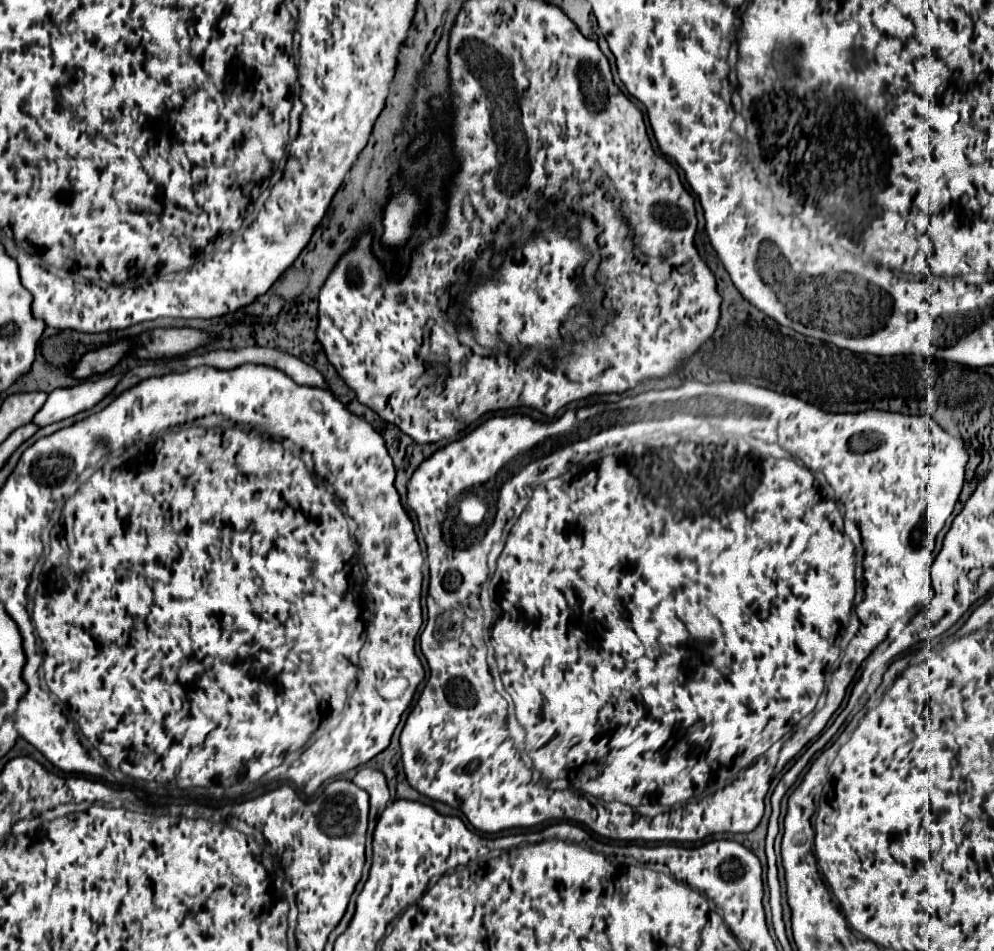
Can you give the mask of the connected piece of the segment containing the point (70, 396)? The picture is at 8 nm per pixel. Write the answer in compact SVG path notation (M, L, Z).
M120 375L100 379L100 381L86 381L82 385L70 387L70 389L56 389L48 395L48 401L44 403L40 413L36 413L32 423L44 427L44 425L56 423L60 419L72 417L80 411L92 409L106 393L110 393L116 387L118 381L120 381Z

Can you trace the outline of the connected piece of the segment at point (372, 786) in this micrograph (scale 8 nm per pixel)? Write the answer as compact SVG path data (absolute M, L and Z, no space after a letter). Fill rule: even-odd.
M360 769L354 777L354 783L370 795L370 821L374 825L390 801L386 777L376 769Z

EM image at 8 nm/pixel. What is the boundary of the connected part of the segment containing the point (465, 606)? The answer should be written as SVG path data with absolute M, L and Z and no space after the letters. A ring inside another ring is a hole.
M683 381L683 382L682 382L682 384L681 384L681 385L680 385L680 386L678 386L678 387L670 387L670 388L668 388L668 389L650 389L650 390L649 390L649 391L646 391L646 393L642 393L642 395L638 395L638 397L626 397L626 398L624 398L624 399L622 399L622 400L621 400L621 401L618 401L618 402L616 402L616 403L612 403L612 411L618 411L618 410L619 410L619 409L620 409L620 410L625 410L625 409L626 409L626 410L627 410L627 409L628 409L628 413L602 413L602 412L603 412L603 410L598 410L598 411L594 411L594 410L592 410L592 406L586 406L586 407L584 407L584 409L578 409L578 411L572 411L572 409L570 409L570 411L566 411L566 413L564 413L564 415L562 415L562 417L558 417L558 419L556 419L556 421L550 421L550 423L538 423L538 421L532 421L532 419L530 419L530 417L522 417L522 415L508 415L508 417L492 417L492 419L488 419L488 421L486 421L486 423L484 423L484 425L480 425L480 427L478 427L478 429L474 429L474 431L472 431L472 433L468 433L468 435L466 435L466 437L462 437L462 439L460 439L460 441L454 441L454 443L450 443L450 445L446 445L446 447L442 447L442 449L438 449L438 451L436 451L436 453L434 453L434 455L432 455L432 457L430 457L430 459L426 459L426 461L424 461L424 463L422 463L422 465L420 465L420 467L418 467L418 469L416 469L416 471L414 471L414 475L412 475L412 479L410 479L410 483L408 483L408 505L410 505L410 507L412 507L412 509L414 509L414 511L416 511L416 513L418 513L418 525L420 525L420 531L422 531L422 535L424 535L424 541L426 541L426 545L428 545L428 563L430 563L430 587L428 587L428 597L426 597L426 605L428 605L428 625L426 625L426 629L424 629L424 631L422 631L422 635L420 635L420 645L422 645L422 653L424 653L424 655L426 655L426 659L428 659L428 665L430 665L430 679L428 679L428 683L426 683L426 687L424 687L424 689L422 689L422 693L420 693L420 699L418 699L418 703L416 703L416 705L414 705L414 709L412 709L412 711L410 711L410 715L408 715L408 719L406 719L406 725L404 725L404 729L402 729L402 735L400 735L400 751L402 751L402 765L404 765L404 773L406 773L406 777L408 777L408 783L410 783L410 785L412 785L412 787L414 787L414 789L416 789L416 791L418 791L418 793L422 793L422 795L426 795L426 797L430 797L430 799L434 799L434 801L442 801L442 803L446 803L446 805L450 805L450 807L454 807L454 809L460 809L460 811L462 811L462 813L464 813L464 815L466 815L466 817L468 817L468 821L470 821L470 823L472 823L472 827L474 827L474 829L478 829L478 831L484 831L484 833L498 833L498 831L504 831L504 829L516 829L516 827L534 827L534 825L540 825L540 823L544 823L544 821L572 821L572 823L580 823L580 825L586 825L586 827L588 827L588 829L590 829L590 831L594 831L594 833L600 833L600 835L606 835L606 837L608 837L608 839L616 839L616 841L650 841L650 843L654 843L654 841L676 841L676 843L686 843L686 841L700 841L700 839L704 839L704 837L708 837L708 835L714 835L714 833L726 833L726 831L730 831L730 833L748 833L748 831L752 831L752 829L754 829L754 827L756 827L756 825L758 825L758 823L760 823L760 819L762 819L762 813L764 813L764 797L766 797L766 793L768 793L768 787L770 787L770 779L772 779L772 775L774 775L774 773L776 773L776 769L778 769L778 771L780 771L780 769L782 769L782 767L784 767L784 765L786 765L786 763L788 763L788 761L790 761L790 759L792 759L792 757L794 757L794 753L798 753L798 751L800 751L800 749L802 749L802 747L804 747L804 745L806 745L806 743L810 743L810 741L812 741L812 739L814 739L814 737L818 737L818 733L820 733L820 731L822 731L822 729L824 729L824 725L826 725L826 721L828 721L828 719L830 719L830 717L832 717L832 713L834 713L834 711L836 711L836 709L838 709L838 705L840 705L840 703L842 703L842 699L844 699L844 693L846 693L846 687L848 687L848 683L850 683L850 681L852 681L852 677L854 677L854 675L856 675L856 671L858 671L858 667L860 667L860 663L862 663L862 661L864 661L864 659L866 659L866 657L868 657L868 655L870 655L870 651L872 651L872 649L874 649L874 647L876 647L876 645L878 645L878 643L882 643L882 641L884 641L884 637L886 637L886 635L887 635L887 636L888 636L888 635L899 635L899 634L900 634L900 633L901 633L901 631L902 631L902 629L904 629L904 627L905 627L905 626L906 626L906 624L907 624L907 623L908 623L908 622L909 622L909 621L910 621L910 620L911 620L911 618L912 618L912 617L915 617L915 616L916 616L916 614L918 614L918 613L919 613L919 612L920 612L920 611L921 611L921 609L923 609L923 608L924 608L924 607L925 607L925 606L926 606L926 605L928 605L928 603L929 603L929 602L930 602L930 599L932 599L932 595L934 595L934 591L933 591L933 588L932 588L932 584L931 584L931 579L930 579L930 568L931 568L931 565L932 565L932 564L933 564L933 562L932 562L932 559L934 559L934 557L936 557L936 556L937 556L937 555L935 555L935 553L934 553L934 545L936 545L936 535L938 535L938 531L940 531L940 529L942 529L942 527L944 527L944 523L946 523L946 519L948 519L948 517L950 517L950 513L952 513L952 509L954 509L954 505L956 505L956 501L958 501L958 495L960 495L960 489L962 489L962 483L964 483L964 465L966 465L966 461L968 461L968 449L966 449L966 445L964 445L964 443L962 443L962 441L960 441L960 439L958 439L958 437L952 437L952 435L948 435L948 433L946 433L946 431L944 431L944 429L940 429L940 427L938 427L938 423L936 423L936 421L934 421L934 419L932 419L932 417L914 417L914 415L902 415L902 413L886 413L886 411L864 411L864 413L826 413L826 411L822 411L822 409L818 409L818 407L814 407L814 405L808 405L808 403L804 403L804 401L800 401L800 399L798 399L798 397L788 397L788 395L782 395L782 393L776 393L776 391L770 391L770 389L762 389L762 387L754 387L754 385L750 385L750 383L744 383L744 382L742 382L742 381L741 381L741 382L720 382L720 383L713 383L713 384L701 384L701 383L700 383L700 382L695 382L695 381ZM810 433L816 433L816 435L818 435L818 437L814 437L814 439L812 439L812 437L810 437ZM626 439L627 439L627 441L628 441L628 449L626 449L626 451L624 451L624 453L620 453L620 455L612 455L612 457L600 457L600 459L598 459L598 461L594 461L594 463L582 463L582 459L584 459L584 457L586 457L586 455L588 455L588 453L594 453L594 451L600 451L600 449L604 449L604 447L610 447L610 445L618 445L618 443L621 443L621 442L622 442L622 441L625 441L625 440L626 440ZM771 448L772 448L772 449L773 449L773 450L774 450L774 454L775 454L775 450L776 450L776 449L777 449L777 450L778 450L778 453L777 453L777 454L778 454L778 456L779 456L779 458L790 458L790 453L792 453L792 457L796 457L796 459L800 459L800 461L802 461L802 463L804 463L804 465L806 465L806 467L808 467L808 469L812 469L812 471L818 471L818 473L822 473L822 475L824 475L824 477L826 477L826 483L828 483L828 485L830 485L830 487L832 487L832 489L834 489L834 499L836 499L836 501L840 501L840 503L842 503L842 504L840 504L840 503L838 503L838 505L844 505L844 509L846 509L846 513L844 513L844 517L846 517L846 519L848 519L848 520L845 520L845 521L844 521L844 519L842 519L842 513L841 513L841 512L840 512L840 510L839 510L839 508L838 508L838 506L837 506L837 504L836 504L836 503L835 503L835 501L834 501L834 500L832 500L832 499L828 499L828 498L823 498L823 499L822 499L822 497L812 497L812 501L792 501L792 497L788 497L788 471L786 471L786 469L788 469L788 467L782 467L782 465L780 465L780 467L778 467L778 459L774 459L774 457L770 457L770 455L762 455L762 453L763 453L763 452L764 452L764 451L765 451L765 452L766 452L766 450L768 450L768 451L769 451L769 452L770 452L770 449L771 449ZM560 461L562 461L562 463L564 463L564 465L568 465L568 473L566 473L566 475L564 475L564 477L558 477L558 479L552 479L552 481L546 481L546 483L540 483L540 485L538 485L538 487L536 487L536 489L534 489L534 497L532 497L532 499L530 499L530 503L528 503L528 507L526 507L526 511L524 511L524 513L522 513L522 515L520 515L520 519L518 519L518 523L516 523L516 525L514 525L514 527L512 527L512 531L510 531L510 535L508 535L508 539L506 539L506 545L504 545L504 551L502 551L502 555L500 555L500 557L498 557L498 565L496 565L496 573L494 573L494 577L492 577L492 583L490 583L490 587L492 587L492 591L494 591L494 611L496 611L496 619L494 619L494 621L496 621L496 623L494 623L494 627L492 627L492 629L490 629L490 639L492 639L492 645L494 645L494 651L496 651L496 661L498 661L498 667L500 667L500 673L502 673L502 681L504 681L504 687L506 687L506 691L508 691L508 693L510 693L510 697L512 697L512 699L514 699L514 705L516 705L516 717L518 717L518 721L520 721L520 723L522 723L522 725L524 725L524 729L526 729L526 751L528 751L528 757L530 757L530 759L532 759L532 761L534 761L534 769L538 769L538 771L540 771L540 773L542 773L542 779L540 779L540 777L541 777L541 774L540 774L540 773L539 773L539 772L538 772L538 771L533 771L533 772L532 772L532 771L530 771L530 769L532 769L532 761L530 761L530 759L528 759L528 757L526 757L526 753L524 753L524 731L520 731L520 729L518 729L518 727L516 727L516 723L510 723L510 729L512 729L512 737L514 737L514 741L516 741L516 745L518 745L518 749L520 749L520 755L522 755L522 759L524 759L524 761L522 761L522 759L518 759L518 753L516 753L516 745L514 745L514 741L512 741L512 739L510 739L510 735L508 735L508 725L506 725L506 719L508 719L508 707L506 707L506 701L504 701L504 699L502 699L502 697L500 697L500 695L498 695L498 691L496 691L496 689L494 689L494 679L492 679L492 673L490 673L490 667L488 667L488 661L486 661L486 657L488 657L488 647L486 647L486 643L484 643L484 615L482 615L482 605L480 605L480 589L482 589L482 583L484 583L484 581L486 581L486 579L488 579L488 565L486 565L486 555L488 555L488 551L490 551L490 549L492 549L492 545L494 545L494 537L502 537L502 529L504 529L504 525L506 525L506 521L508 521L508 519L510 519L510 515L512 515L512 503L516 503L516 501L518 501L518 499L520 499L520 497L522 497L522 491L524 491L524 489L530 489L530 487L528 487L528 485L530 485L530 483L532 483L532 479L536 479L536 477L538 477L538 475L542 475L542 473L544 473L544 471L546 471L546 469L548 469L548 465L550 465L550 463L560 463ZM474 493L484 493L484 495L488 495L488 497L496 497L496 501L494 501L494 499L490 499L490 509L488 509L488 513L486 513L486 517L484 517L484 521L482 521L482 523L480 523L480 525L476 525L476 527L472 527L472 525L466 525L466 523L464 523L464 521L462 521L462 519L460 519L460 515L458 515L458 503L460 503L460 501L462 501L462 499L464 499L464 497L466 497L466 495L474 495ZM840 648L841 648L841 649L842 649L842 650L843 650L843 651L844 651L844 650L845 650L845 649L846 649L846 651L844 651L844 657L842 657L842 661L840 661L840 665L838 665L838 669L836 669L836 671L834 671L834 673L832 673L832 679L830 679L830 691L828 691L828 693L826 693L826 703L824 703L824 701L825 701L825 696L824 696L824 695L822 695L822 693L824 693L824 673L826 673L826 669L830 669L830 667L834 667L834 663L836 663L836 661L838 661L838 657L840 657ZM794 713L800 713L800 717L806 717L806 715L810 715L810 718L806 718L806 719L807 719L807 720L802 720L802 726L804 726L804 727L796 727L796 731L794 731L794 733L792 733L792 737L790 737L790 739L786 739L786 741L784 741L784 747L782 747L782 751L780 751L780 753L778 753L778 767L776 767L776 769L774 769L774 767L772 767L772 765L770 765L770 763L767 763L767 762L766 762L766 760L757 760L757 761L754 761L754 759L756 759L756 757L760 757L760 755L764 755L764 753L766 753L766 751L768 751L768 749L770 749L770 745L772 745L772 743L774 743L774 741L778 741L778 739L780 739L780 737L782 737L782 735L784 735L784 733L786 733L786 731L788 731L788 721L790 721L790 717L792 717L792 715L794 715ZM740 757L744 757L744 759L750 759L750 761L754 761L754 763L750 763L750 767L746 767L746 769L744 769L744 771L740 771L740 773L738 773L738 781L740 781L740 787L724 787L724 789L718 789L718 791L714 791L714 793L712 793L712 795L702 795L702 797L696 797L696 799L692 799L692 797L694 797L694 795L696 795L696 791L704 791L704 789L706 789L706 785L708 785L708 783L710 783L710 781L712 781L712 777L714 777L714 775L716 775L716 771L718 771L718 767L720 767L720 765L722 765L722 763L724 763L724 765L732 765L732 763L734 763L734 761L738 761L738 759L740 759ZM569 781L570 781L570 783L572 783L572 785L574 785L574 787L576 787L576 789L580 789L580 791L582 791L582 793L590 793L590 795L594 795L594 797L600 797L600 799L602 799L602 801L622 801L622 803L626 803L626 805L630 805L630 807L636 807L636 805L642 805L642 803L652 803L652 801L660 801L660 803L666 803L666 805L676 805L676 803L680 803L680 805L678 805L678 807L676 807L676 811L674 811L674 809L670 809L670 811L668 811L668 813L662 813L662 815L656 815L656 817L654 817L654 819L650 819L650 817L644 817L644 815L638 815L638 833L624 833L624 831L620 831L620 827L618 827L618 829L616 829L616 827L614 827L614 831L612 831L612 823L616 823L616 821L614 821L614 819L612 819L612 815L610 815L610 813L608 813L608 811L606 811L606 809L604 809L604 807L602 807L602 805L594 805L594 803L590 803L590 801L588 801L588 799L586 799L586 797L584 797L584 795L582 795L582 793L580 793L580 791L574 791L574 789L567 789L567 788L569 788L569 786L570 786L570 783L569 783Z

